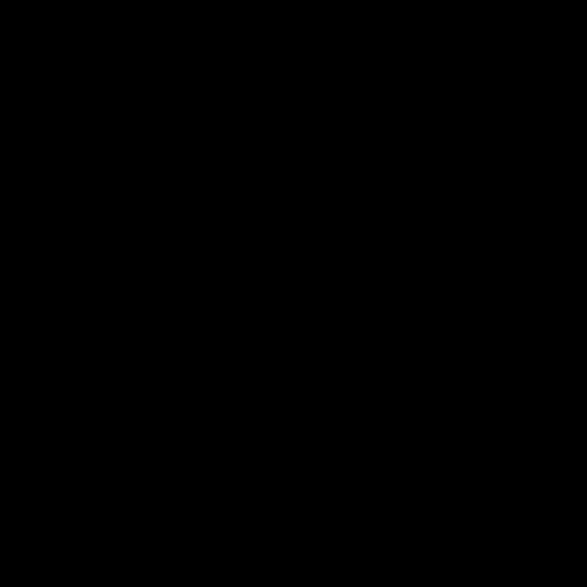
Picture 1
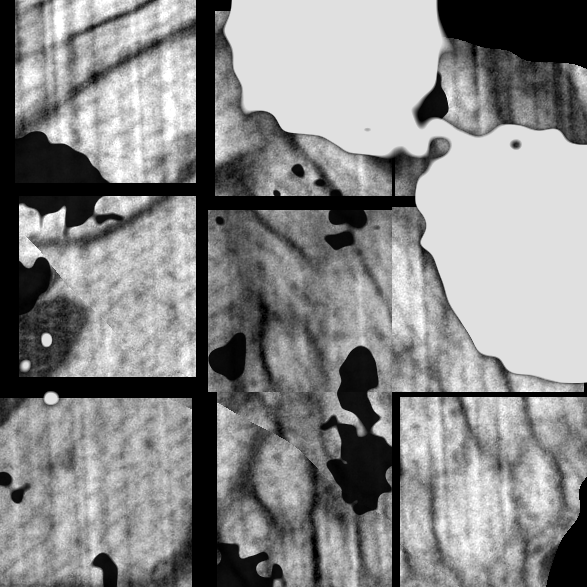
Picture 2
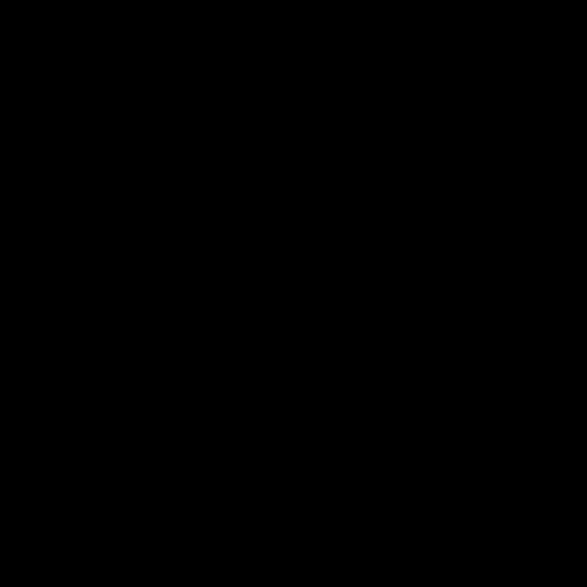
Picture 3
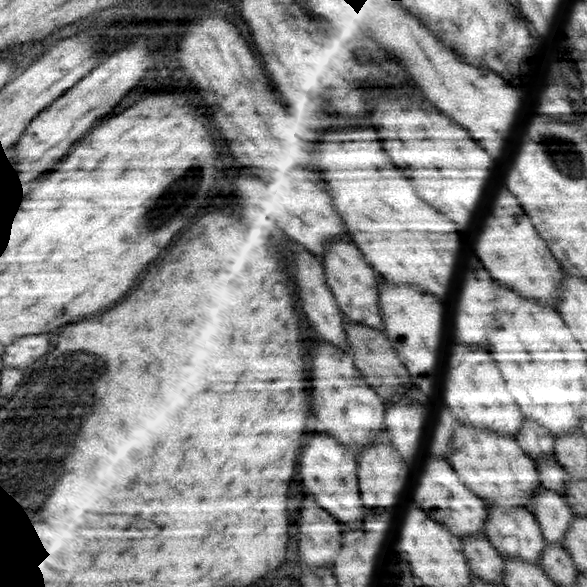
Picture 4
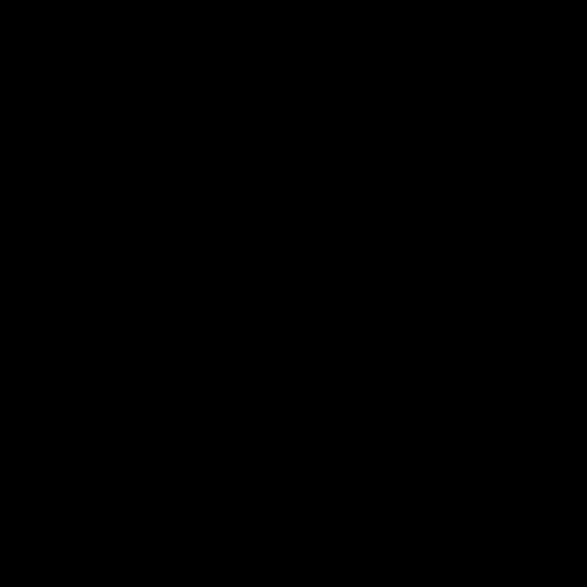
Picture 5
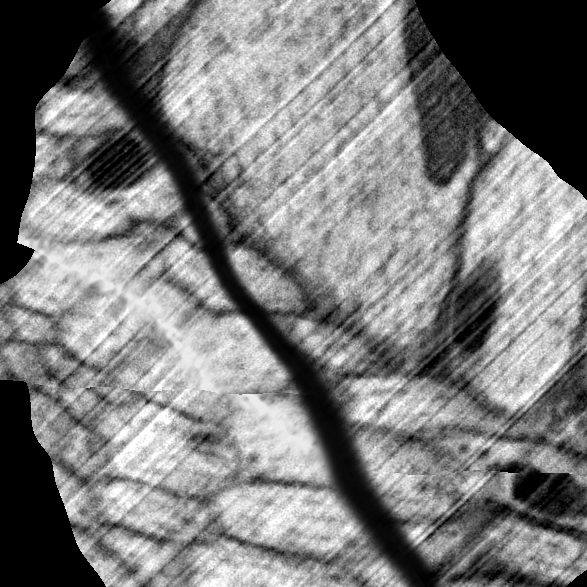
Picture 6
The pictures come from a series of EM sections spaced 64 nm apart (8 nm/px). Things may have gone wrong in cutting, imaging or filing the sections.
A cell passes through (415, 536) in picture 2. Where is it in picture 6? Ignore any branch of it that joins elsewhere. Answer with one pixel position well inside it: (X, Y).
(169, 383)

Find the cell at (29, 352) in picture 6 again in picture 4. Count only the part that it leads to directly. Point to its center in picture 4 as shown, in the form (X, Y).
(581, 495)

